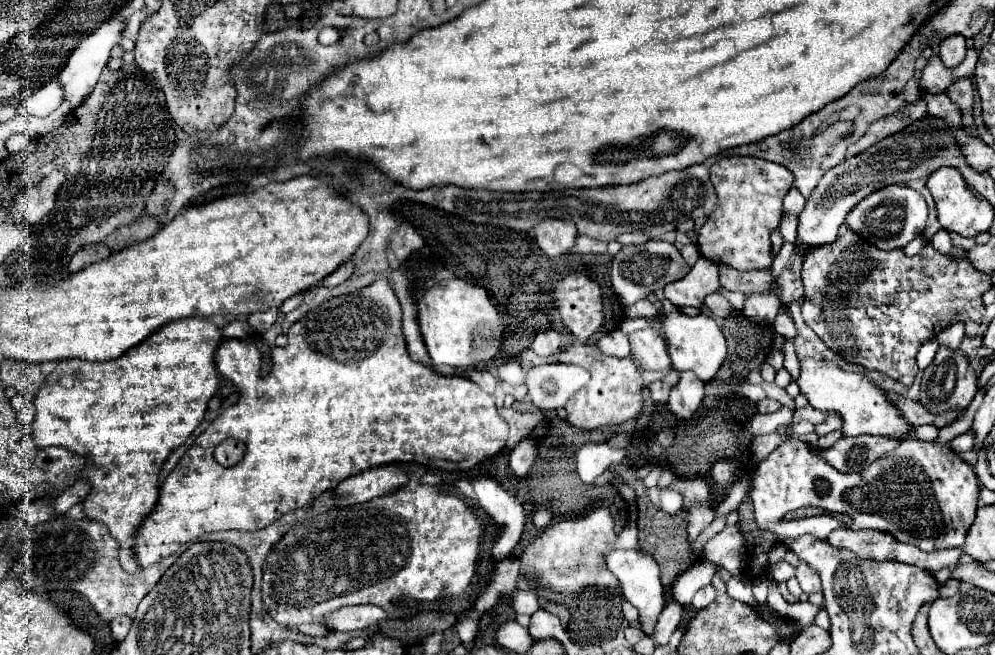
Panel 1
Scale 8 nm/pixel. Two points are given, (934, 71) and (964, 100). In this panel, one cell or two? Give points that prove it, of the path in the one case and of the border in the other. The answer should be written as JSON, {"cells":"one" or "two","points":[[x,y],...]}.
{"cells":"two","points":[[946,93],[946,91],[955,82],[957,82],[957,80],[969,77]]}

